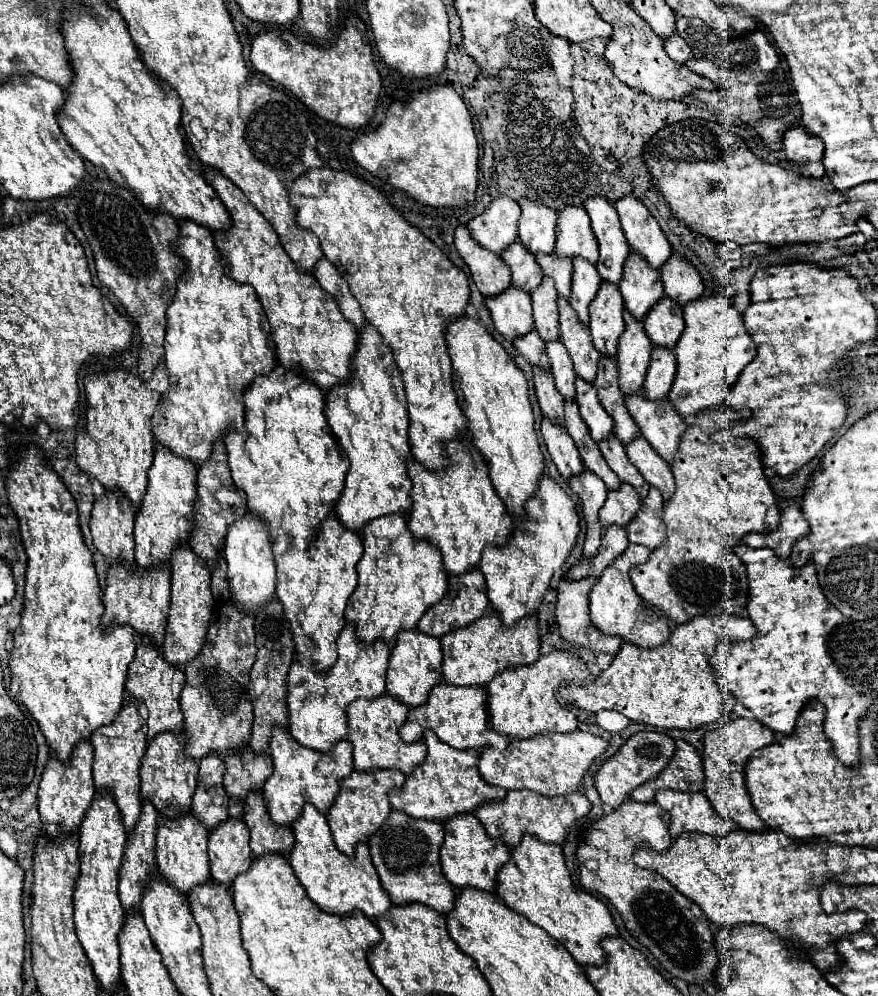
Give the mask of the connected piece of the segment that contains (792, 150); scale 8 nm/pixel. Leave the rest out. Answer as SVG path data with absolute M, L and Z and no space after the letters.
M792 124L784 132L784 152L792 162L812 162L812 160L822 160L824 144L818 138L812 138L806 134L806 130L800 124Z

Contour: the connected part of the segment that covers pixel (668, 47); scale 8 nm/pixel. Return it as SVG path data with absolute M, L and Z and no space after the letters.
M680 34L668 36L668 38L664 40L664 50L666 50L666 54L668 54L672 60L676 60L676 62L680 62L680 64L684 64L686 60L692 58L692 50L690 50L690 46L684 42L684 38L680 38Z

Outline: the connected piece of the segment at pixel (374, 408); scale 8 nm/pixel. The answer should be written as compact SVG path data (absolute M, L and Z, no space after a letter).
M366 324L364 330L360 332L352 364L354 364L354 378L346 386L330 390L326 396L326 420L338 444L344 448L344 452L350 458L350 470L346 474L344 490L336 502L336 516L348 530L362 532L364 526L374 518L386 514L410 514L412 480L408 476L406 462L408 458L412 458L412 452L408 442L408 406L406 406L402 376L392 358L392 350L370 324Z

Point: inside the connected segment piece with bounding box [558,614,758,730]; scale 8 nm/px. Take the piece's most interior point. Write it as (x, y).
(673, 686)

